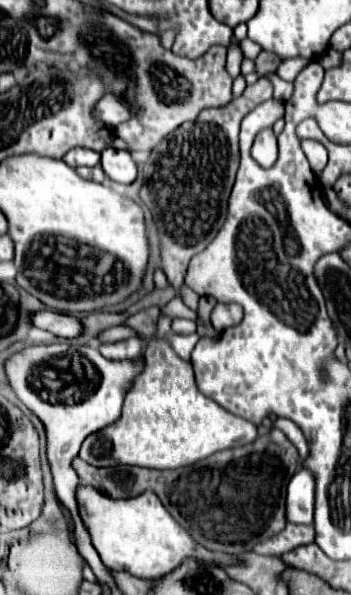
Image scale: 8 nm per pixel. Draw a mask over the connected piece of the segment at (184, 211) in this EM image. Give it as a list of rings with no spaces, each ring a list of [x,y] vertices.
[[[261,77],[255,85],[249,85],[243,91],[243,95],[233,99],[231,103],[217,109],[205,109],[199,113],[197,121],[189,121],[177,127],[169,137],[165,137],[165,141],[161,141],[161,145],[157,145],[157,149],[151,151],[151,157],[143,167],[145,183],[141,189],[141,201],[153,213],[153,221],[161,235],[161,259],[163,259],[161,267],[175,291],[183,287],[189,261],[215,239],[215,235],[225,223],[227,203],[229,203],[229,195],[235,183],[235,173],[239,167],[239,139],[237,139],[239,123],[251,109],[271,99],[271,95],[273,95],[271,81],[267,77]]]

